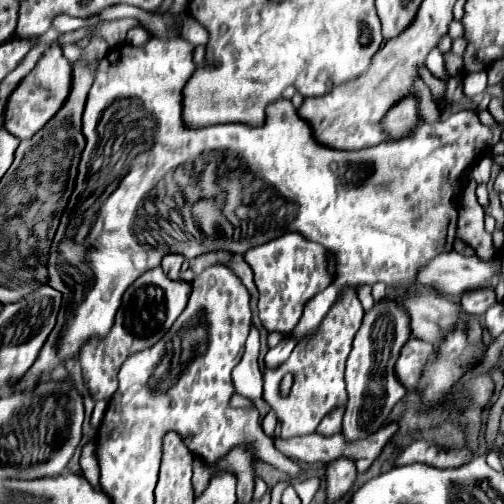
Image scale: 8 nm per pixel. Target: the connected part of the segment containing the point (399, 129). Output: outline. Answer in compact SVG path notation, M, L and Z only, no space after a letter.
M410 96L410 98L398 102L386 114L386 120L382 122L382 128L386 128L386 132L390 132L390 138L402 138L402 136L410 134L410 130L418 124L418 120L420 120L418 100Z

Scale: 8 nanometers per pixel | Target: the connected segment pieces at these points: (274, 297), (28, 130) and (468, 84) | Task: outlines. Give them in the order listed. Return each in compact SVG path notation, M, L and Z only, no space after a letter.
M294 232L284 234L258 248L250 248L250 252L244 254L244 262L254 272L254 282L260 294L258 316L268 332L292 332L302 316L306 302L332 284L324 247L308 242L304 236L298 236Z
M54 46L38 60L34 70L20 82L20 86L8 98L6 130L20 140L32 138L62 108L62 104L66 102L66 98L70 94L70 86L72 86L72 64L64 58L62 50L58 46Z
M486 70L480 72L471 72L463 76L462 88L463 93L467 97L474 97L484 92L487 87L487 72Z

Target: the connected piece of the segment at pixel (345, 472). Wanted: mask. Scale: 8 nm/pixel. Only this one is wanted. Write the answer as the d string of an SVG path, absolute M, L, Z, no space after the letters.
M340 458L334 464L326 468L326 492L328 492L328 502L336 502L340 496L344 496L356 478L356 468L352 460Z

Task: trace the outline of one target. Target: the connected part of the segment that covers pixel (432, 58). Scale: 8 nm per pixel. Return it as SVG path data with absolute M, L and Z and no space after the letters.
M434 48L426 58L426 67L436 78L446 79L449 74L445 67L445 60L439 48Z

